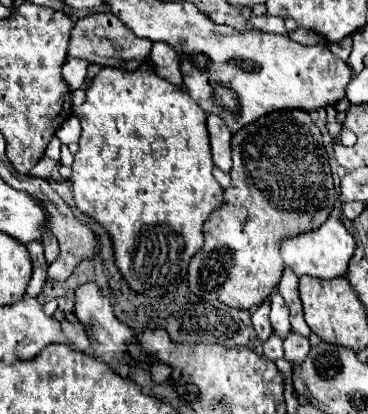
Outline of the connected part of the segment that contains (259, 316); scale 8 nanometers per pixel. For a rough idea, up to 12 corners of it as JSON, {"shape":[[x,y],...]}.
{"shape":[[270,303],[252,311],[252,325],[264,343],[272,335]]}

